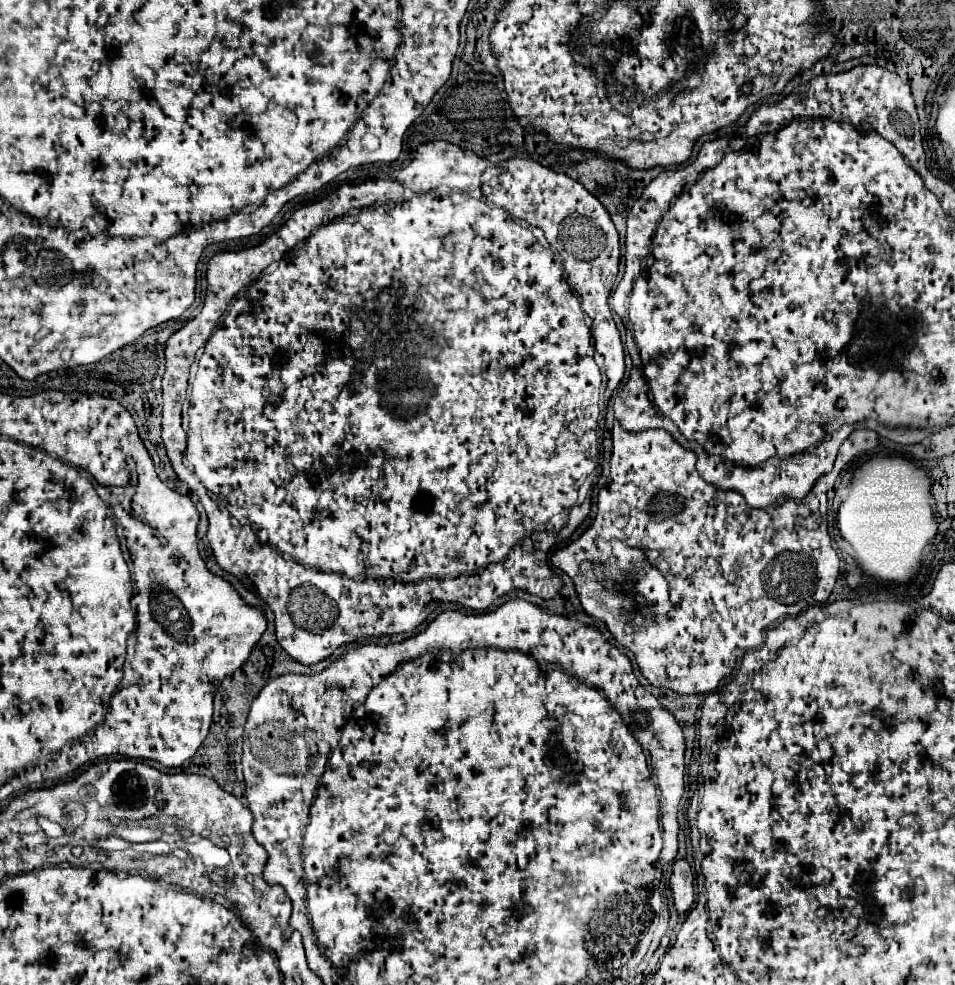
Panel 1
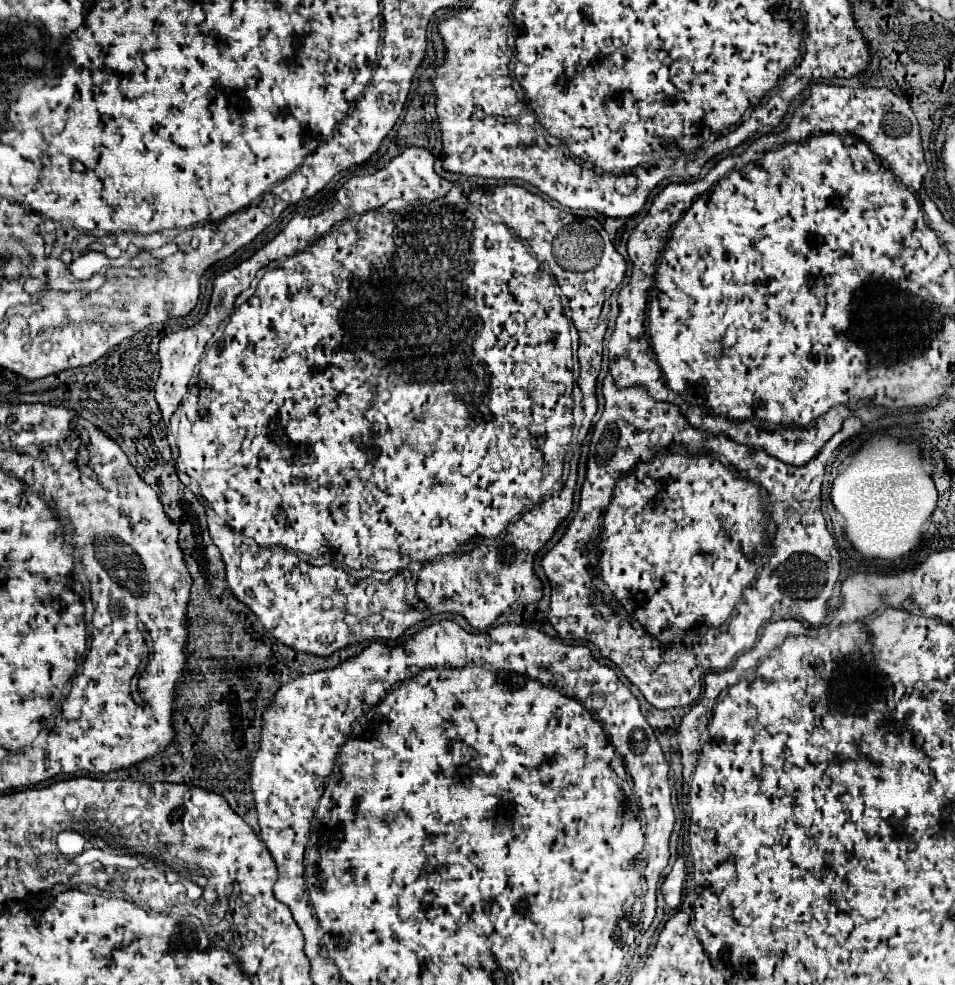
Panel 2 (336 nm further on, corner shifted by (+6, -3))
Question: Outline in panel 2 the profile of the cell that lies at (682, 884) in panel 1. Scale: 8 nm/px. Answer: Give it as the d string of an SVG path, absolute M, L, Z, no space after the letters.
M678 858L670 870L670 874L666 876L664 884L662 884L662 894L664 900L670 908L678 908L680 900L682 900L682 884L686 880L686 870L684 870L684 860Z

